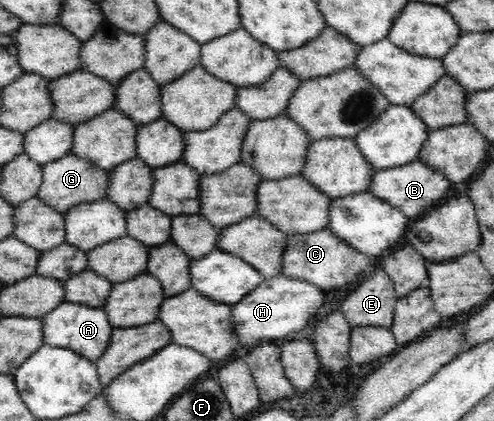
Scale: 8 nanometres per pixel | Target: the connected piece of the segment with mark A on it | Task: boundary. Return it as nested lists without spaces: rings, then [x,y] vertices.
[[[66,300],[59,303],[58,307],[55,307],[49,314],[44,314],[41,321],[43,321],[43,343],[71,349],[92,362],[95,362],[107,348],[113,328],[102,307],[90,307]]]

